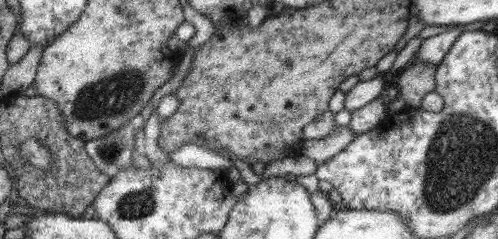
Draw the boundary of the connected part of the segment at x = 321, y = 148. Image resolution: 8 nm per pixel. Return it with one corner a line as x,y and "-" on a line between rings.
336,126
326,137
305,140
299,155
312,158
320,166
340,154
351,144
355,135
348,126

